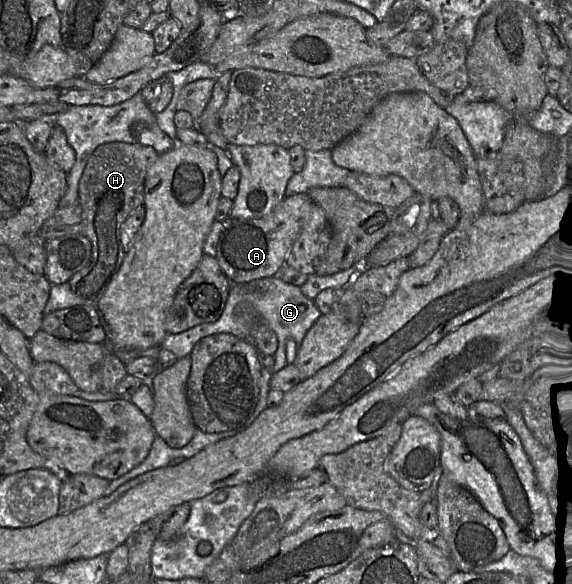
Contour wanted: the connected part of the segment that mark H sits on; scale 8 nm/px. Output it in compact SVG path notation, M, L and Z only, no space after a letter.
M110 142L97 147L84 168L78 186L78 202L82 209L81 224L92 243L87 266L68 281L79 297L98 303L111 278L119 271L125 251L121 243L121 226L137 207L144 205L144 184L148 169L159 154L149 146Z

